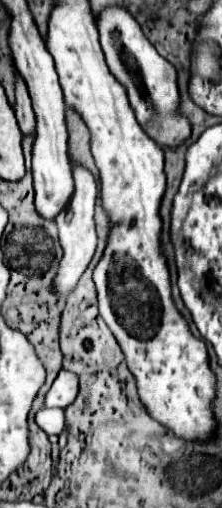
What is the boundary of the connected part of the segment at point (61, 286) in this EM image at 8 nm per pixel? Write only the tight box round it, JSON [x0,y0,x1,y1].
[53,165,97,299]

